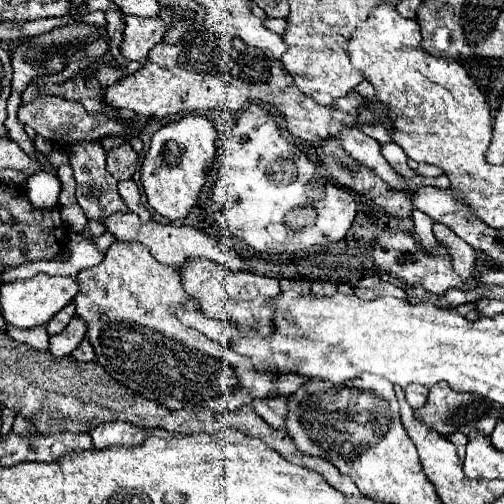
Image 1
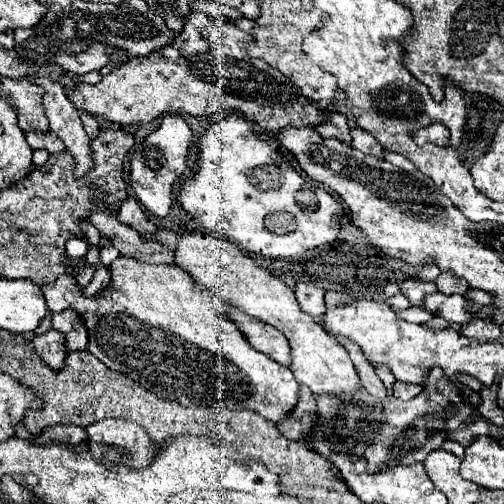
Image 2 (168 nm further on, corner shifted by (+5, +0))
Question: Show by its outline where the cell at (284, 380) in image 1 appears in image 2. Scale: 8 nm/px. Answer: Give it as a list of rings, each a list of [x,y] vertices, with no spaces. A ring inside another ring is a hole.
[[[160,230],[156,236],[148,236],[146,238],[156,238],[162,244],[170,244],[170,248],[176,252],[176,264],[180,264],[182,270],[186,270],[190,276],[194,276],[196,282],[204,284],[206,288],[220,292],[224,298],[228,298],[232,304],[236,304],[244,314],[258,318],[274,328],[278,328],[290,342],[292,348],[292,366],[290,370],[294,372],[296,380],[302,386],[308,386],[312,392],[316,394],[332,394],[332,396],[340,396],[344,392],[356,392],[360,388],[360,378],[354,370],[354,364],[348,356],[348,352],[344,352],[344,346],[340,346],[312,316],[304,314],[296,302],[294,290],[288,288],[282,280],[278,280],[276,276],[272,276],[268,270],[260,268],[254,264],[252,258],[248,258],[246,254],[242,254],[242,248],[230,240],[224,238],[216,238],[212,234],[204,234],[204,232],[190,232],[190,234],[174,234],[170,230]]]

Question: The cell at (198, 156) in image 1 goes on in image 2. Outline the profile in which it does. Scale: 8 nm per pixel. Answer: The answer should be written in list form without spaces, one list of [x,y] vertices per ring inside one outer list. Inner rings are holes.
[[[168,114],[162,118],[162,124],[156,132],[152,132],[132,154],[130,160],[130,186],[136,194],[136,198],[154,214],[154,216],[166,216],[172,206],[172,188],[174,182],[184,174],[186,160],[188,160],[188,148],[192,144],[192,130],[190,126],[178,116]]]

